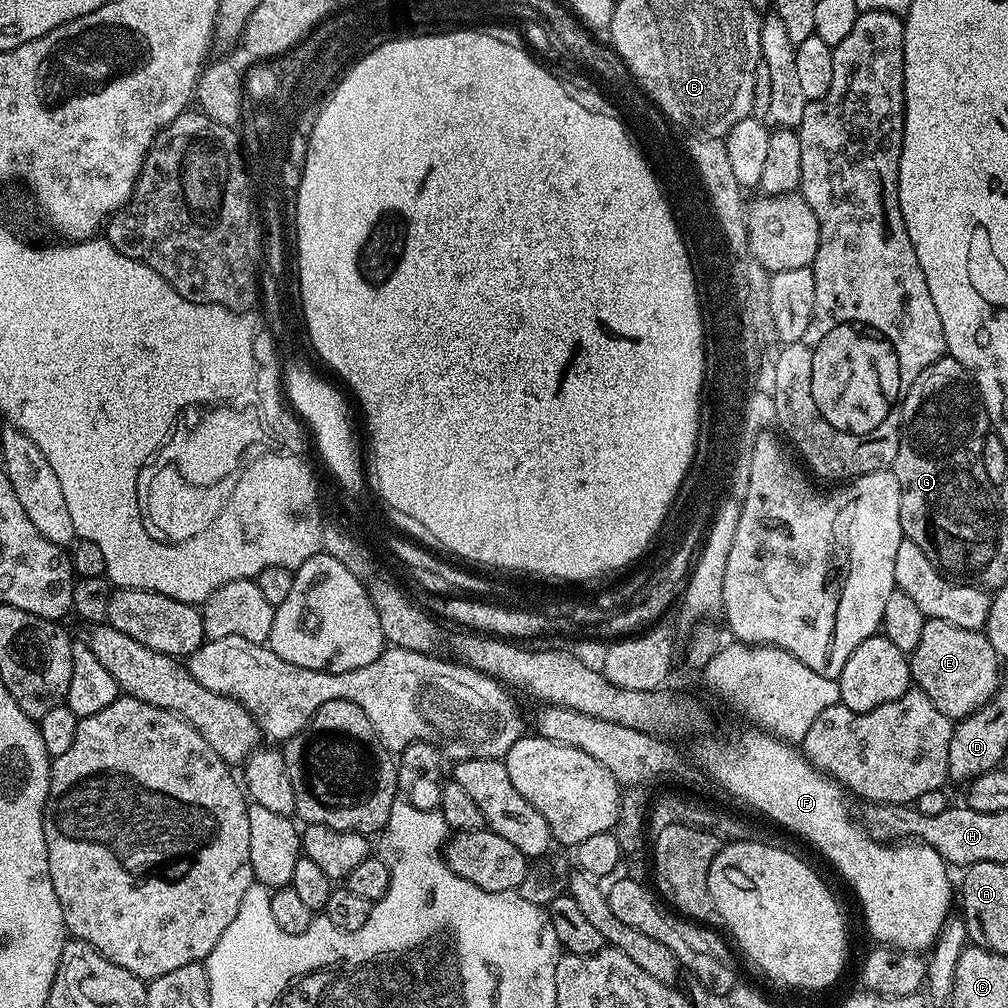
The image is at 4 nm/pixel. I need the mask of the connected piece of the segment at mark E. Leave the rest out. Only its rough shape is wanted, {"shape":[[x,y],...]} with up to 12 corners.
{"shape":[[925,619],[912,683],[959,722],[1002,683],[983,631]]}

